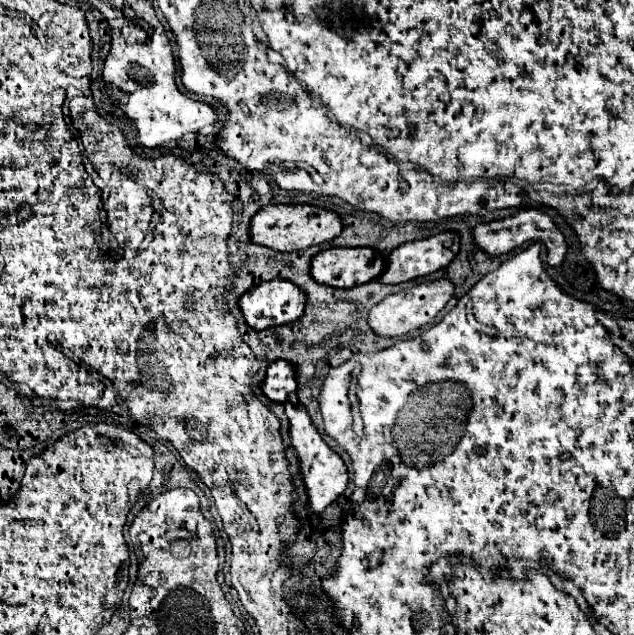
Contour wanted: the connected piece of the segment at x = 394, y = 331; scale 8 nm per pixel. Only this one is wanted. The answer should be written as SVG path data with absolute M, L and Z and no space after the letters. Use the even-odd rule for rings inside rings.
M449 280L413 284L413 286L397 292L397 294L387 296L377 306L373 306L369 316L367 316L367 322L377 336L399 338L403 334L409 334L409 332L419 330L425 324L429 324L445 308L445 304L451 300L451 296L453 296L453 284Z

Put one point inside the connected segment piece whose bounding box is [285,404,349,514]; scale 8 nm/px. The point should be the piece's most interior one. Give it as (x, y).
(324, 475)

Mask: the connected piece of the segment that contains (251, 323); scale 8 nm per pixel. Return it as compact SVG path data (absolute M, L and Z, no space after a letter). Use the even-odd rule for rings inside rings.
M273 280L249 288L237 304L247 326L261 332L297 320L305 310L305 302L305 294L295 284Z

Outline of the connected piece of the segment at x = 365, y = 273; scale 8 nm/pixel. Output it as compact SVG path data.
M327 248L311 260L313 280L317 280L319 284L331 284L331 288L353 288L359 284L367 284L375 280L383 272L383 268L383 256L377 256L377 252L371 248Z

